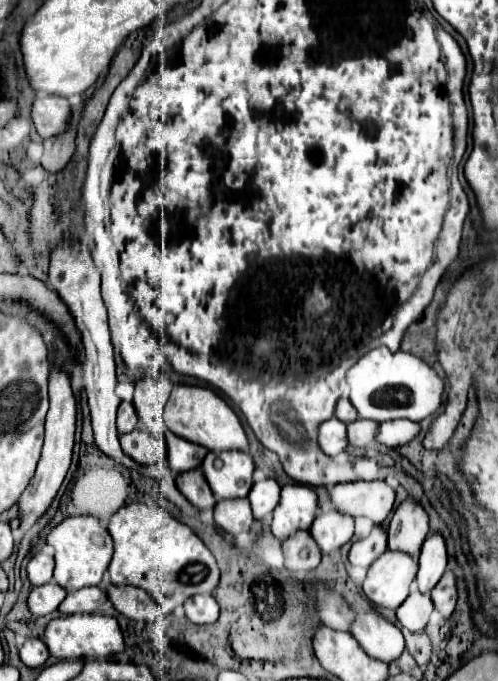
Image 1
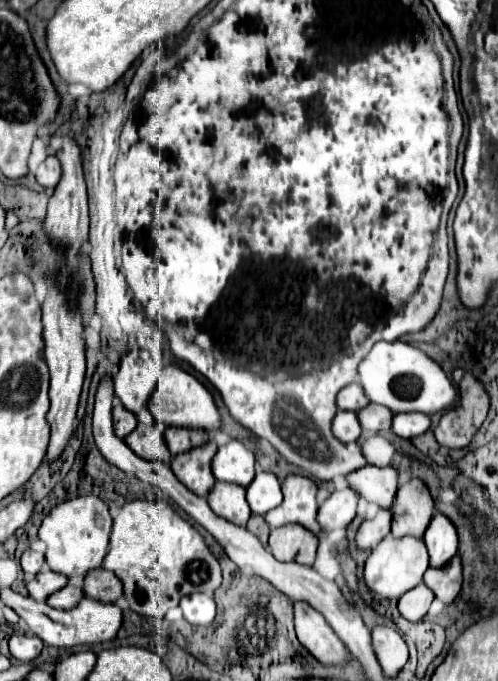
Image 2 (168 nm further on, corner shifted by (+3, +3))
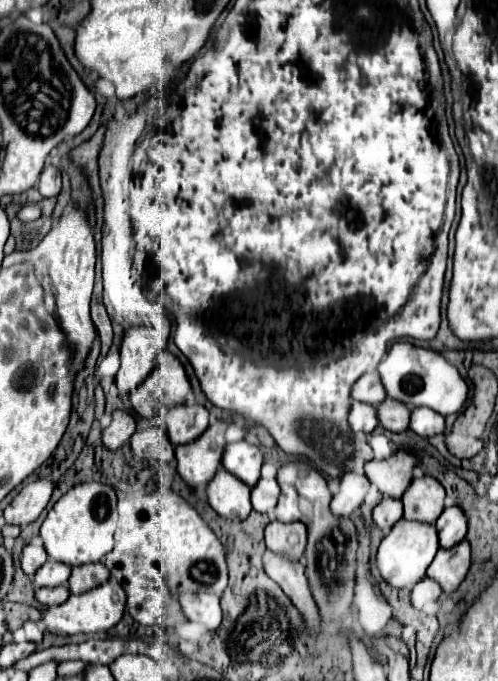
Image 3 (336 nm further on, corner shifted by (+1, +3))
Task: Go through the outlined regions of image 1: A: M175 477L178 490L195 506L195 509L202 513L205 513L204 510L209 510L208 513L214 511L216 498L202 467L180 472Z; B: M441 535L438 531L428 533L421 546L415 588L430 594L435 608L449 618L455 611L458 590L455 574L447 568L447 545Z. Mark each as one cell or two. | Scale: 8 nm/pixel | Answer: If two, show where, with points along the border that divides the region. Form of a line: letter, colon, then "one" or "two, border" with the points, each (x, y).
A: one
B: two, border (447, 568), (430, 590), (430, 593)

